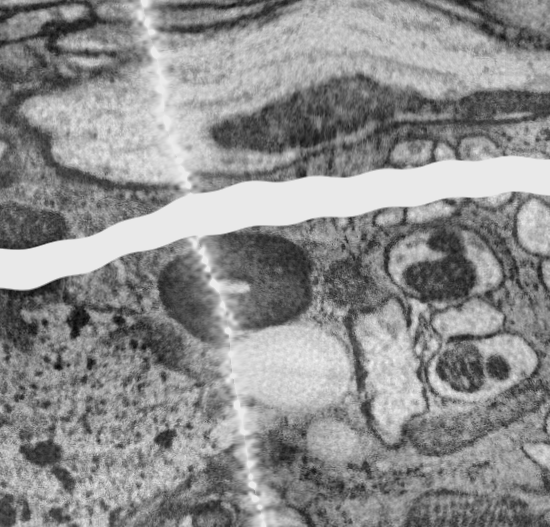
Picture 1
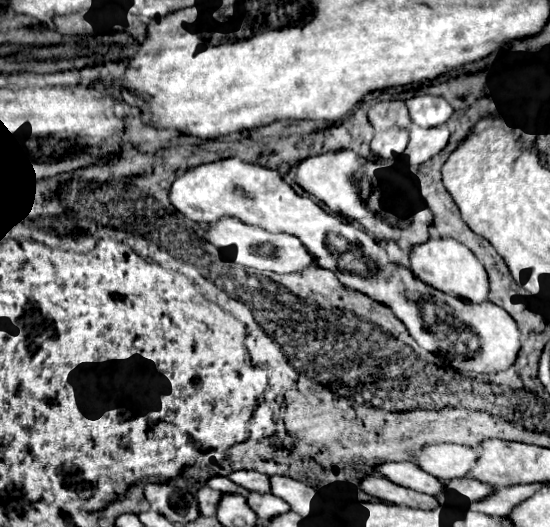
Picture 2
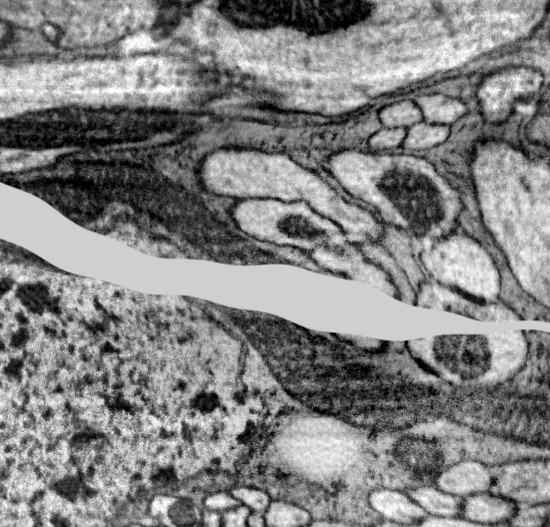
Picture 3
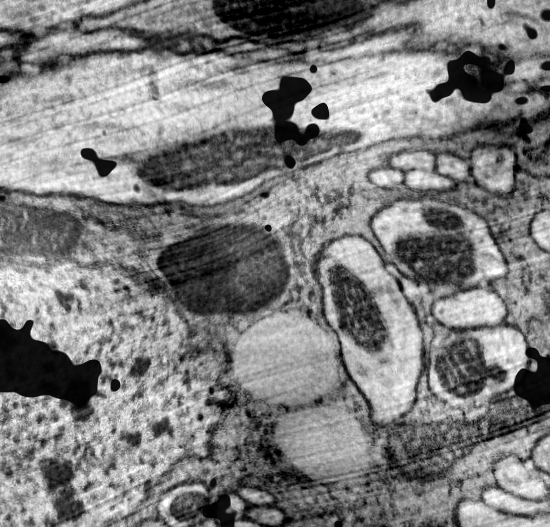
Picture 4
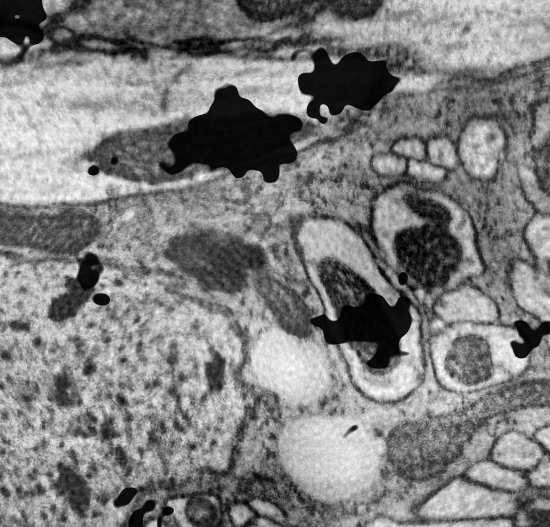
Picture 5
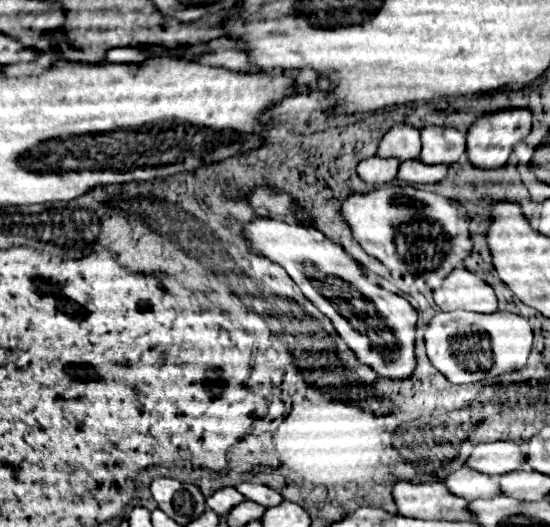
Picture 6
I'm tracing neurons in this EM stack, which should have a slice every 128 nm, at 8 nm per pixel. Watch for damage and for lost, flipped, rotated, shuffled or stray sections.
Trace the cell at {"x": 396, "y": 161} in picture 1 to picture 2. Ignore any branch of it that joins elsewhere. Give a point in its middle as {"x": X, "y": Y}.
{"x": 384, "y": 115}

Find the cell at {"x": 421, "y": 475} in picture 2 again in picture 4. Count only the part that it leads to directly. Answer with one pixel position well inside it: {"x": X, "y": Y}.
{"x": 496, "y": 498}

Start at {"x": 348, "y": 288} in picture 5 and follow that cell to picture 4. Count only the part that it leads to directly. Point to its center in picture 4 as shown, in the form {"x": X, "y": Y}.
{"x": 381, "y": 339}

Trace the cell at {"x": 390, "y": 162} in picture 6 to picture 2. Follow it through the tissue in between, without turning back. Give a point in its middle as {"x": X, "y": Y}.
{"x": 389, "y": 143}

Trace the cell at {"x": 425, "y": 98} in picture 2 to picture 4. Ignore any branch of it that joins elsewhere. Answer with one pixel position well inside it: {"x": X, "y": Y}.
{"x": 452, "y": 165}

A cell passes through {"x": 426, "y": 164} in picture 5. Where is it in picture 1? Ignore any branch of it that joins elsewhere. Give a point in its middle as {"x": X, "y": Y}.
{"x": 419, "y": 214}

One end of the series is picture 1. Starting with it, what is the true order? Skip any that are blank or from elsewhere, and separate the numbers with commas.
1, 4, 5, 6, 3, 2

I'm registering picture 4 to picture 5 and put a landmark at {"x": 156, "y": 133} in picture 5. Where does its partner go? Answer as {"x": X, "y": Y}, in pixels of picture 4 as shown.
{"x": 157, "y": 136}

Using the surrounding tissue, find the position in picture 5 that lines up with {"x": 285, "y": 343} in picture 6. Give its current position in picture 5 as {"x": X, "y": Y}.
{"x": 280, "y": 329}

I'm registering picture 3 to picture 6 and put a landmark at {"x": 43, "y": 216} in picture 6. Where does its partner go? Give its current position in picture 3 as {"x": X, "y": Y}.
{"x": 43, "y": 187}

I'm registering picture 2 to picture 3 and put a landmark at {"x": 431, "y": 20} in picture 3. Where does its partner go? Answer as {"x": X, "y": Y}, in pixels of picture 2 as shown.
{"x": 436, "y": 28}

